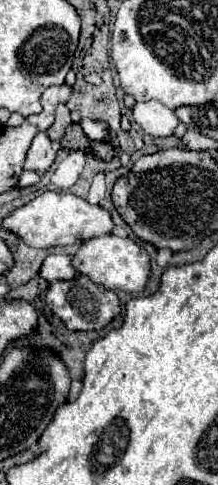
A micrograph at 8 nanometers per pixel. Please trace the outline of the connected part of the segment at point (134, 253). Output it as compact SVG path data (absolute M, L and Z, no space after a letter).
M114 234L96 236L92 240L86 240L80 250L72 258L74 268L80 274L86 274L92 282L108 288L108 290L124 290L130 294L138 294L146 288L152 268L150 268L150 256L148 252L136 244L130 238L118 238Z

